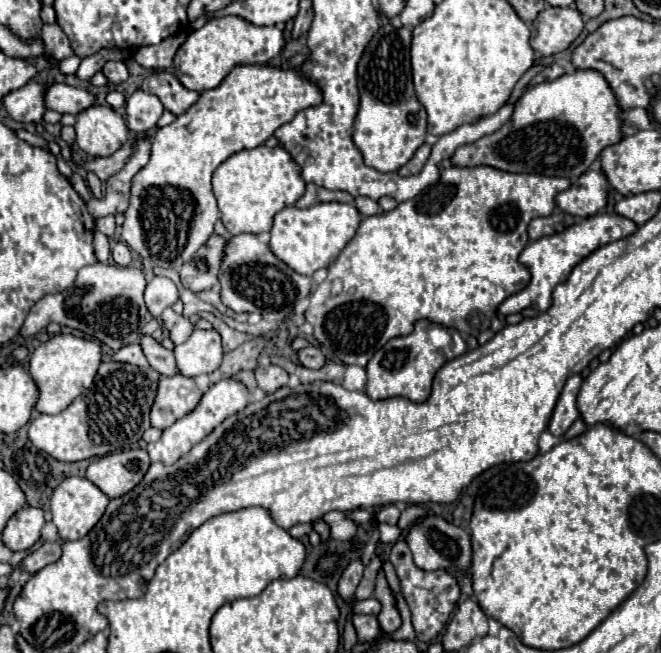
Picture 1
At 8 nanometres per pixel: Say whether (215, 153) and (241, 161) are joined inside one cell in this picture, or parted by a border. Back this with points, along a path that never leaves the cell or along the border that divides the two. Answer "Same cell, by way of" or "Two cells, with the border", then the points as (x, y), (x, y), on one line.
Two cells, with the border (220, 220), (218, 199), (212, 184), (216, 168), (230, 158), (232, 154), (236, 154), (236, 152), (257, 148), (265, 144)

